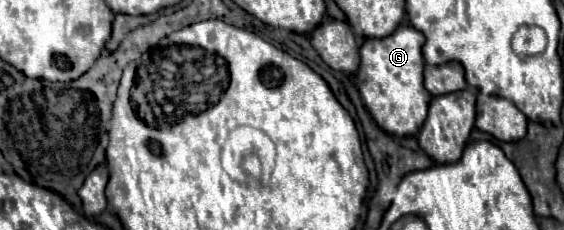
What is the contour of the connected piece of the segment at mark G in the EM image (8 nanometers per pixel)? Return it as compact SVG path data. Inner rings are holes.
M398 26L394 34L386 38L370 38L360 48L360 70L356 74L362 100L376 120L378 128L394 136L414 136L422 128L432 100L424 88L424 36L412 26Z

